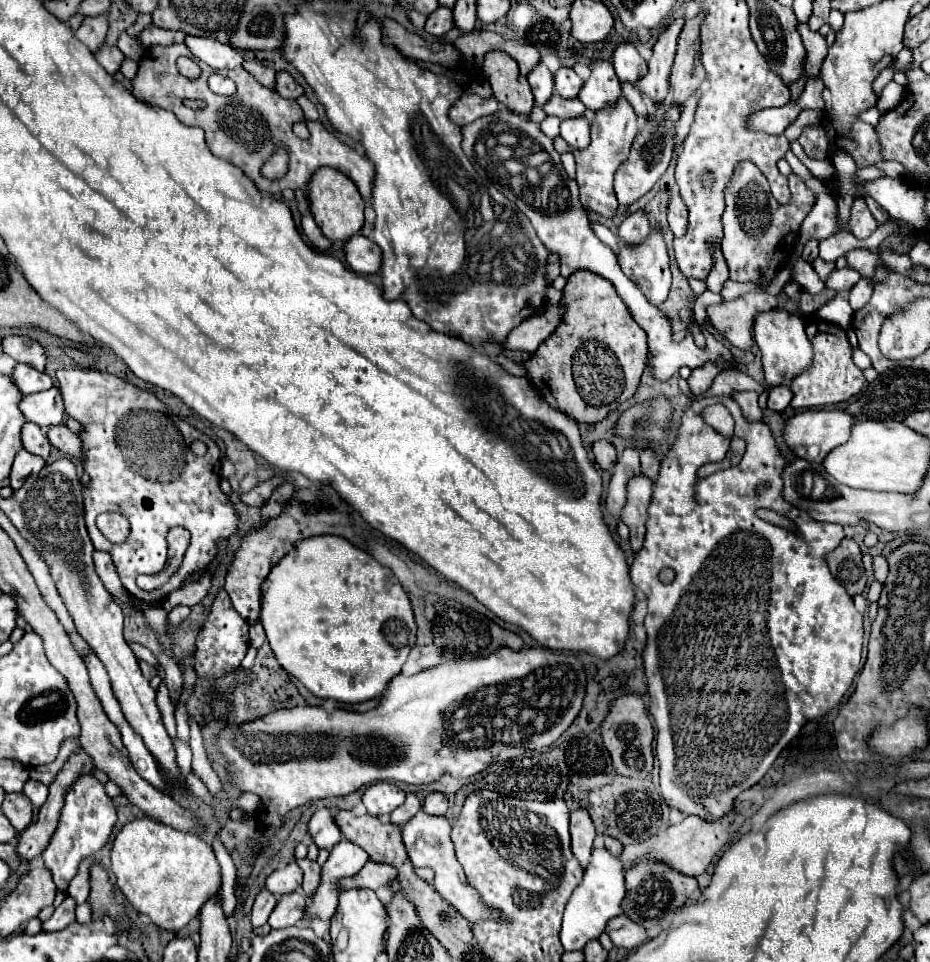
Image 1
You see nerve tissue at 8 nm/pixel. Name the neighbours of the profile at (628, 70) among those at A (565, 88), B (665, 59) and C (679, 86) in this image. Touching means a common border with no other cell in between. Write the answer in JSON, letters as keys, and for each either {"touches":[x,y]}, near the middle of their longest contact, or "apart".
{"A":"apart","B":{"touches":[646,72]},"C":"apart"}

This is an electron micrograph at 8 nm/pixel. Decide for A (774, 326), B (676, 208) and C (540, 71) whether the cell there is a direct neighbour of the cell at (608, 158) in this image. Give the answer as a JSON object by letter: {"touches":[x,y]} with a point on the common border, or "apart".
{"A":"apart","B":"apart","C":"apart"}

